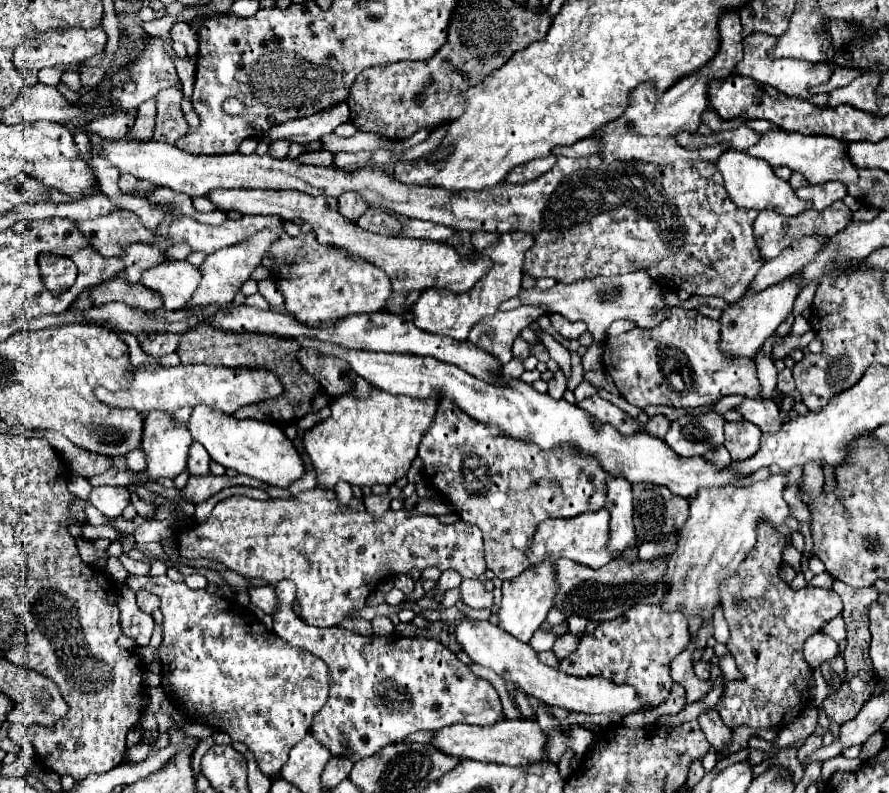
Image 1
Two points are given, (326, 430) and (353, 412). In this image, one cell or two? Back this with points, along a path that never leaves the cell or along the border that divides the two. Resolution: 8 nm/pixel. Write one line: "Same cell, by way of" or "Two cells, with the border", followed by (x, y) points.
Same cell, by way of (331, 430)

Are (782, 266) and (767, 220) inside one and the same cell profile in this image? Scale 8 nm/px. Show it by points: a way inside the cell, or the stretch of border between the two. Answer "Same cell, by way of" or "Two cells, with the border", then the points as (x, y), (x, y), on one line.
Two cells, with the border (764, 261), (777, 258), (784, 250), (786, 250), (788, 246), (791, 246), (791, 243), (794, 243), (799, 239), (812, 236), (827, 239)

